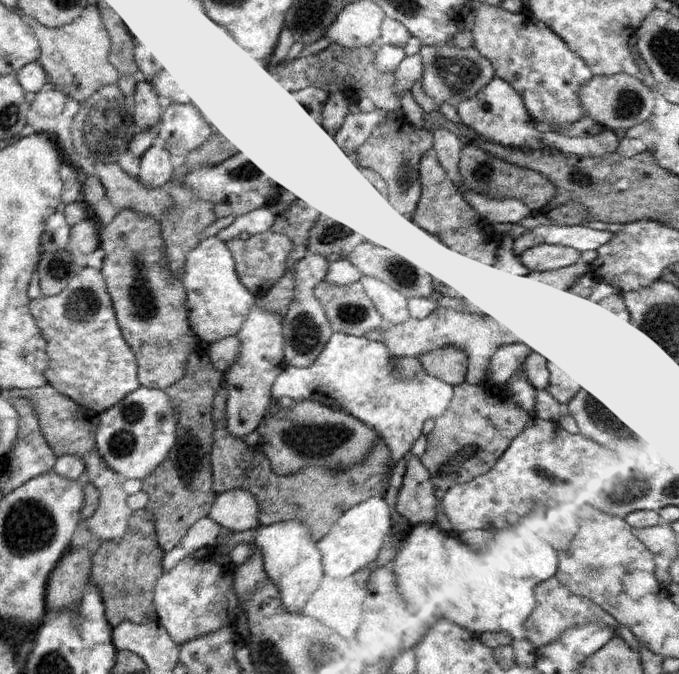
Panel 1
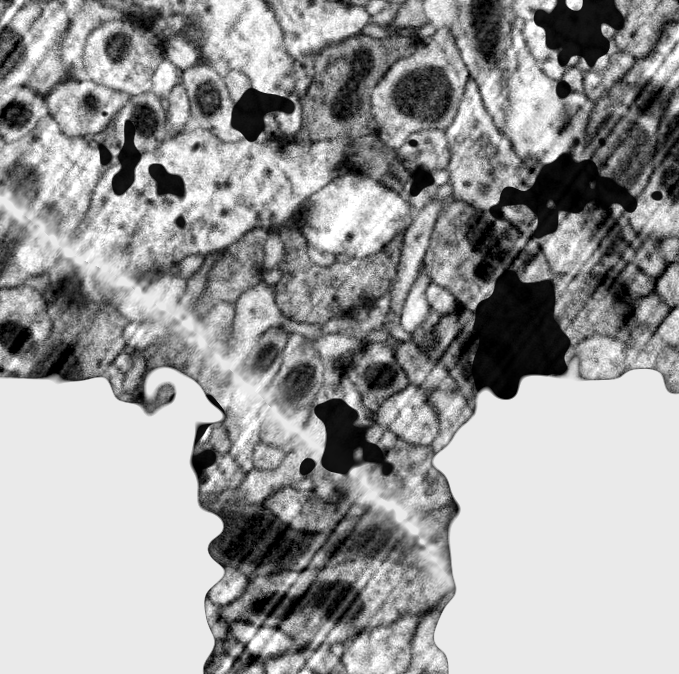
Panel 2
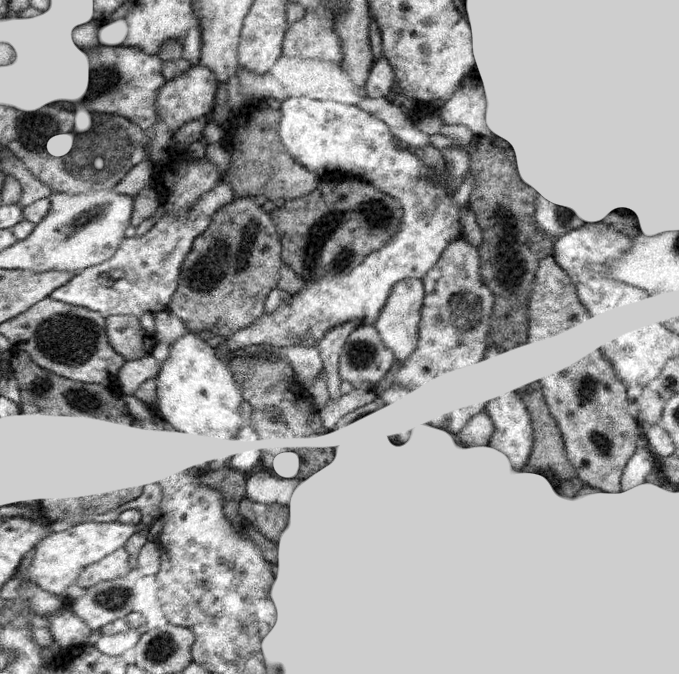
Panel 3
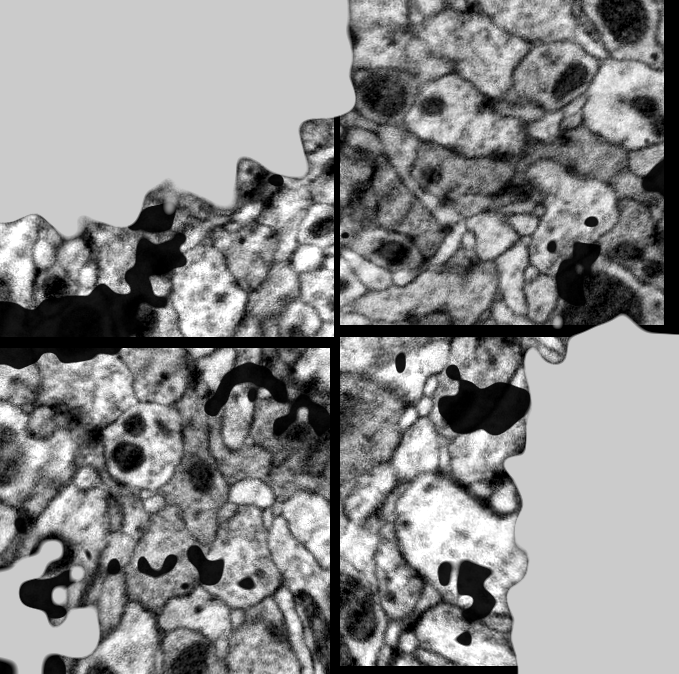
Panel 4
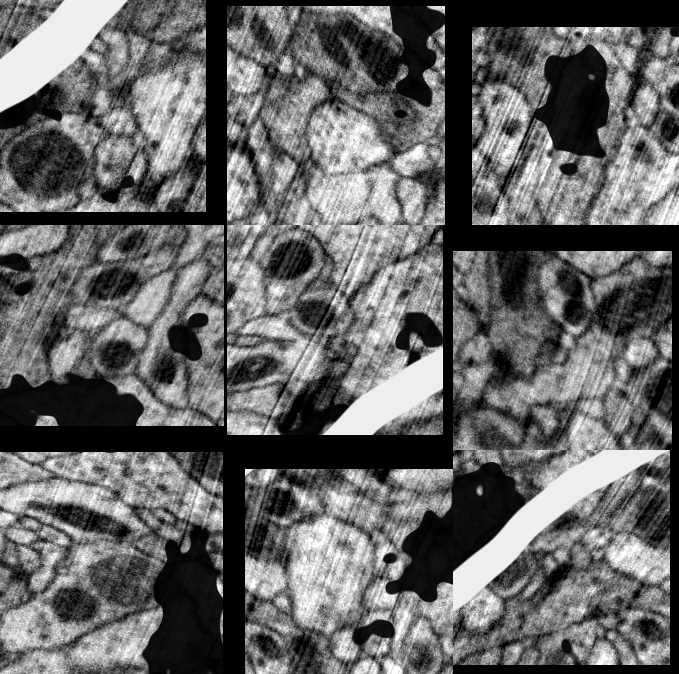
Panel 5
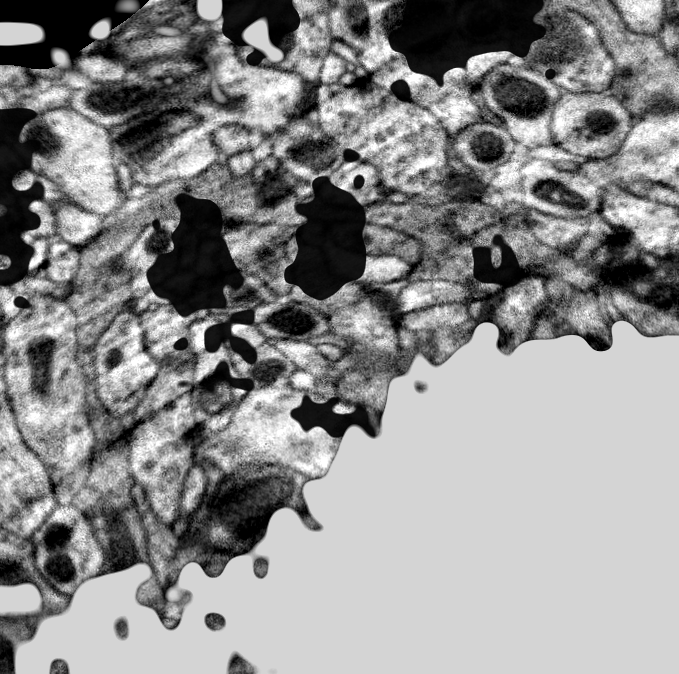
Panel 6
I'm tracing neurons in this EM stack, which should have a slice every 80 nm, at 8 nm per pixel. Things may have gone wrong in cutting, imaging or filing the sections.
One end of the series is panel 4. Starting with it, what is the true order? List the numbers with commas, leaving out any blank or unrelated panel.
4, 1, 6, 5, 3, 2

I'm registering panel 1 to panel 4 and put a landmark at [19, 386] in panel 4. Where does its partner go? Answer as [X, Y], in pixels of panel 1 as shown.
[16, 357]

